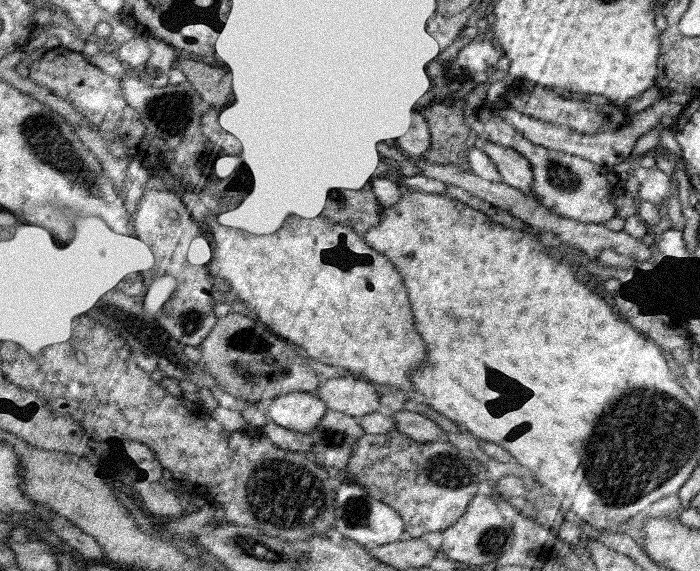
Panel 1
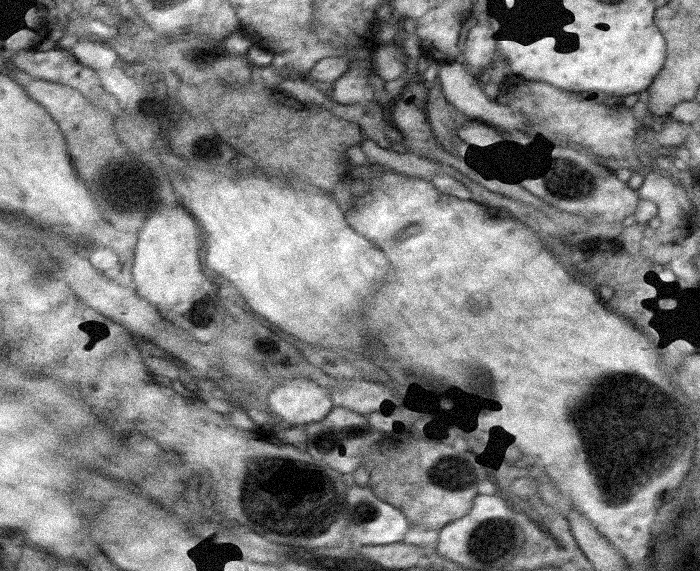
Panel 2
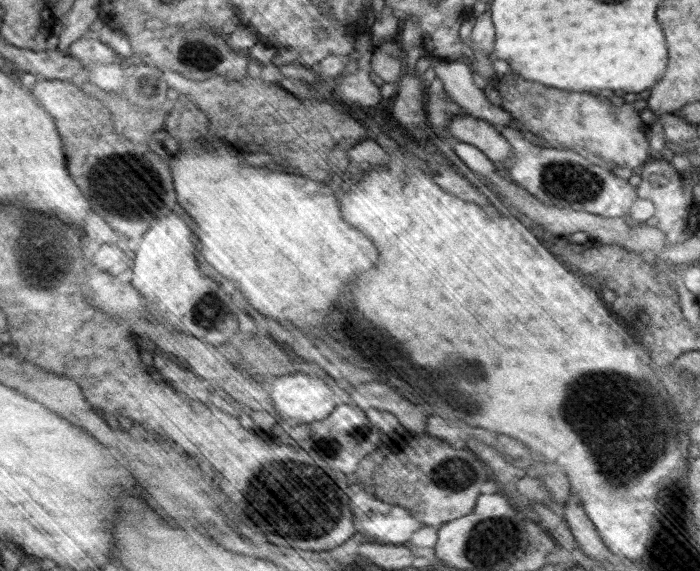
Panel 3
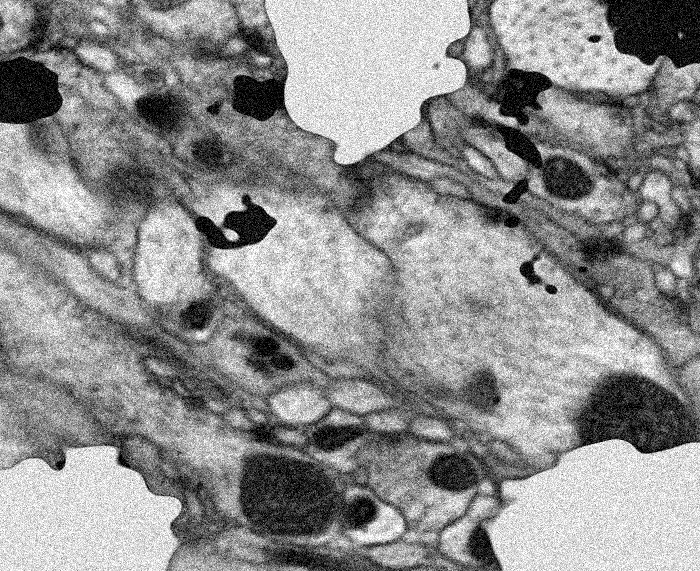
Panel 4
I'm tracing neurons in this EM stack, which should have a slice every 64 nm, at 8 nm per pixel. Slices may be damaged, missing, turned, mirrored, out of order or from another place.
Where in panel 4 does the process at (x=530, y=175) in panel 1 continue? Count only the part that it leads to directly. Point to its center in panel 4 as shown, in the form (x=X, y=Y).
(x=513, y=164)

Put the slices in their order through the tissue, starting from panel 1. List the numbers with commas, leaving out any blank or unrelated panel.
1, 4, 2, 3

